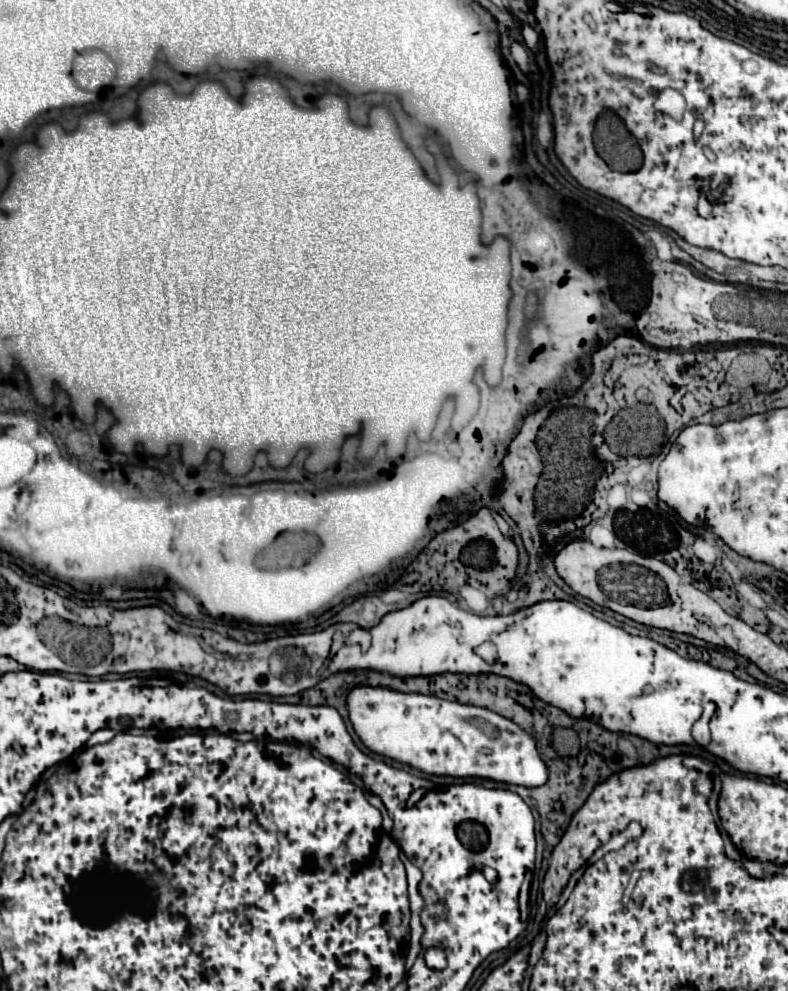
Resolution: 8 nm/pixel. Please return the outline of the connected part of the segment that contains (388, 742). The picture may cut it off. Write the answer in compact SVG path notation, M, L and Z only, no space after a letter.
M374 687L354 689L348 697L348 711L356 735L370 751L406 763L422 773L448 777L480 777L524 787L540 787L548 781L548 769L538 757L536 741L510 719L504 719L494 711L474 705L460 705L456 701L450 701L450 705L434 705L434 697L430 695L406 695Z

